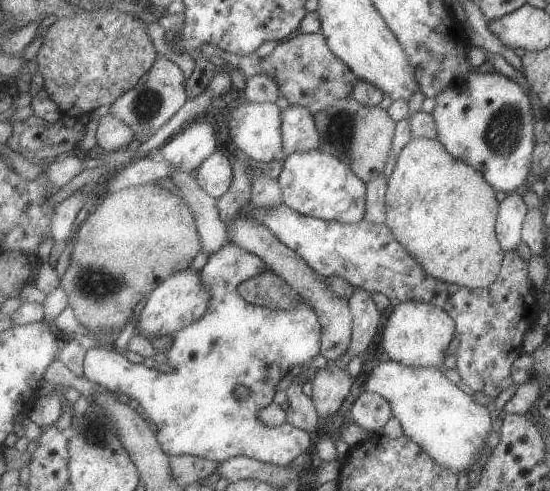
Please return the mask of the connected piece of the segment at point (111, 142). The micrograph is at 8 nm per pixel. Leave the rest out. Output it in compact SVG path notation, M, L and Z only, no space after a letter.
M111 111L101 116L96 136L98 144L106 152L125 150L136 139L136 133L132 127Z

